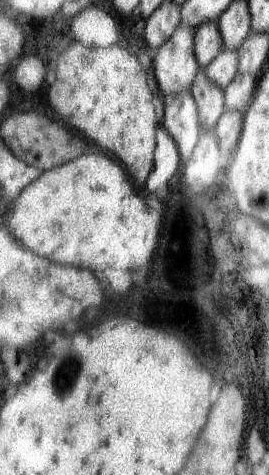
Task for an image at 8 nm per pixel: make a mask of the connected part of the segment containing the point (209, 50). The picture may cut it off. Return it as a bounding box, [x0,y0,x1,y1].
[195,22,225,71]

